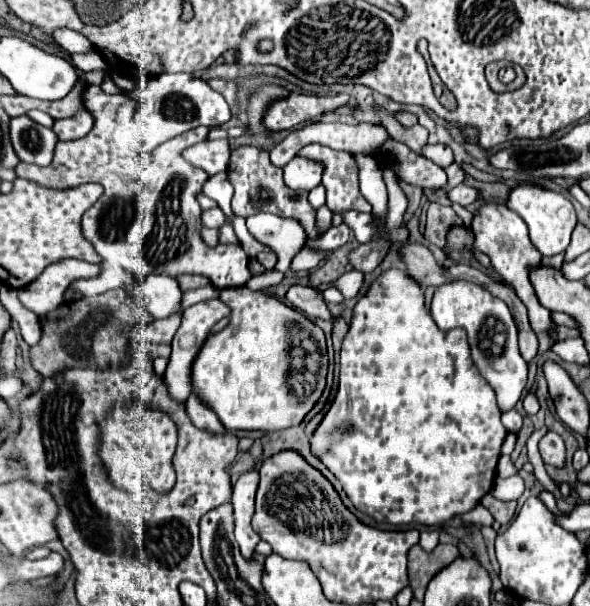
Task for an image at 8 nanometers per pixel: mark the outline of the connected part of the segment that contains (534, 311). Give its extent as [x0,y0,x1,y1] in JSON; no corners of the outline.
[471,203,553,333]

